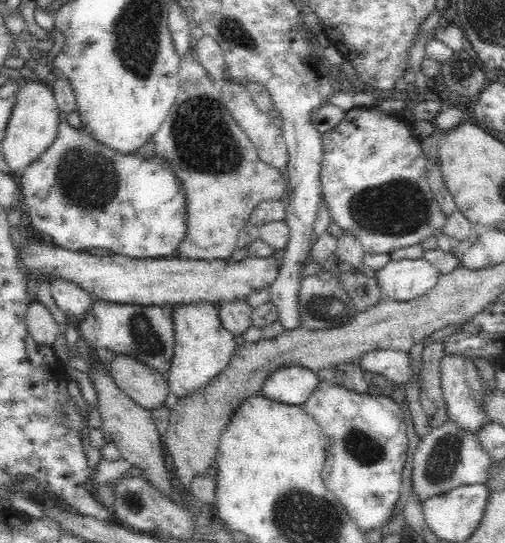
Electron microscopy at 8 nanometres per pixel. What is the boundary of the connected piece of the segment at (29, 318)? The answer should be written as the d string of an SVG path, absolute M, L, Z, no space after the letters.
M32 302L26 316L27 331L39 344L52 347L56 342L56 336L60 333L60 326L44 307L42 303Z

